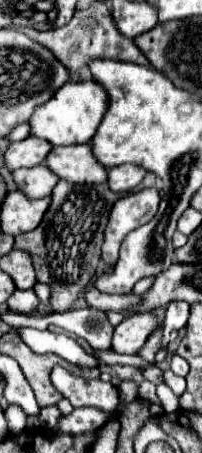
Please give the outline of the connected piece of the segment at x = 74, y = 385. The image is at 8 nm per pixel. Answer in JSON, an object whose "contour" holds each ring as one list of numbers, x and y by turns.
{"contour":[[56,366,52,370,52,384,64,398,70,400,74,408,92,406,92,408,100,408,106,414,114,414,116,408,120,406,120,394,110,382,102,382,102,380,86,382,82,378,74,378,64,368]]}

